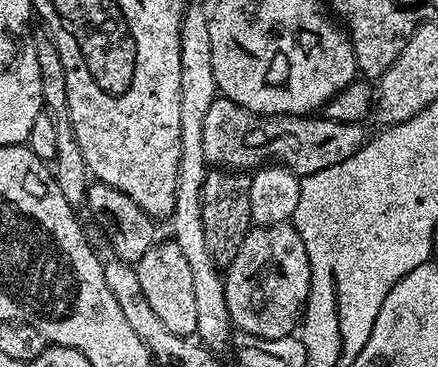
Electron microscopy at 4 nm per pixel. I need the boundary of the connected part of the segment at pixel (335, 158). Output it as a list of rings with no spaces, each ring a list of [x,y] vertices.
[[[217,98],[210,102],[210,110],[206,110],[206,119],[202,121],[202,154],[209,165],[220,170],[255,170],[269,162],[283,164],[285,168],[303,178],[310,174],[318,174],[318,170],[326,170],[338,162],[346,162],[350,154],[354,154],[364,145],[366,133],[364,124],[357,122],[334,122],[317,118],[309,114],[303,116],[262,116],[238,106],[233,100]]]

